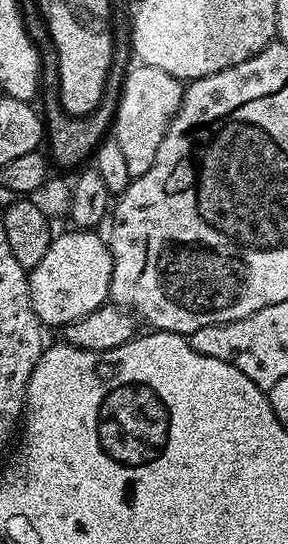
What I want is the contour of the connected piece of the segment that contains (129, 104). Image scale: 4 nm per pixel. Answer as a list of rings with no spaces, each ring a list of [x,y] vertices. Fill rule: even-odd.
[[[135,65],[127,72],[119,97],[119,109],[113,120],[113,137],[117,145],[121,145],[125,165],[132,177],[145,173],[149,165],[153,165],[153,157],[157,157],[157,149],[181,105],[184,90],[184,84],[165,73],[165,69]]]

